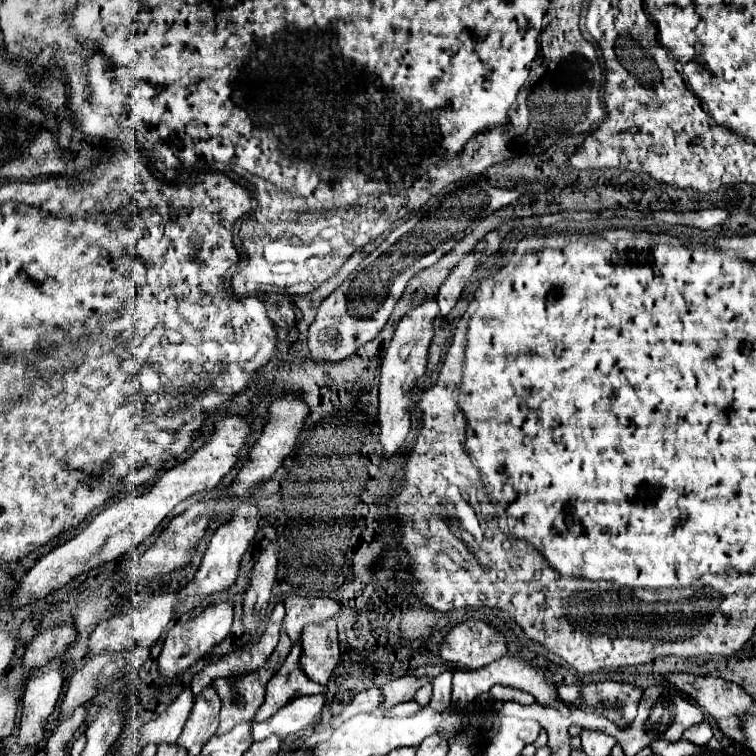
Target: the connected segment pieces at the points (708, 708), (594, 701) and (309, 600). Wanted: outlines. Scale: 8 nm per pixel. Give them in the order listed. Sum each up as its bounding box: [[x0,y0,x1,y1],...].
[[691,677,753,743],[577,683,641,727],[285,595,339,641]]

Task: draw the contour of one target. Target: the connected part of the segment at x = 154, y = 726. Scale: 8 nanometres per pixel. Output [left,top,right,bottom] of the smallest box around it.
[141,687,195,743]

